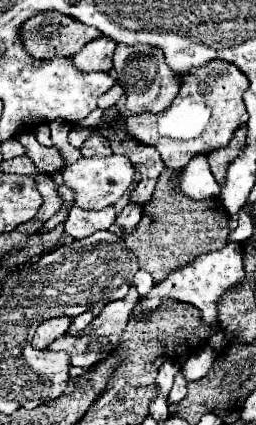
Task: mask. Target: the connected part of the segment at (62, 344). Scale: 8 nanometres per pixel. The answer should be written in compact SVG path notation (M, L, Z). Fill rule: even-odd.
M131 287L131 289L129 289L129 295L127 295L125 299L121 299L121 301L111 301L109 305L105 305L103 311L101 311L101 315L97 315L97 317L91 321L91 325L85 327L77 337L63 335L63 337L59 337L57 341L53 341L53 343L49 345L49 349L51 349L51 351L67 351L67 353L73 357L73 365L79 365L79 367L91 367L93 363L107 359L107 357L115 351L117 341L119 341L119 337L121 337L121 333L125 331L125 325L127 325L127 321L129 321L129 313L131 313L131 309L137 305L137 301L139 301L139 293L137 293L135 287Z

